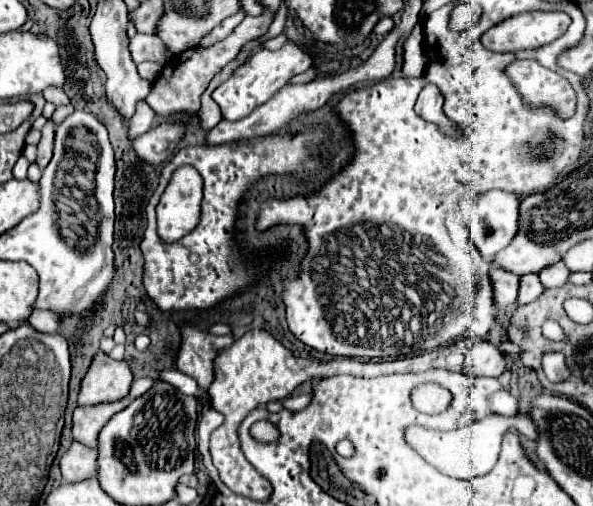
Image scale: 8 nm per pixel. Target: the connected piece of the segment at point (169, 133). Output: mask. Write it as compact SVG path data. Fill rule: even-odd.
M160 124L134 140L134 152L144 164L160 166L174 154L174 148L184 132L184 124Z

